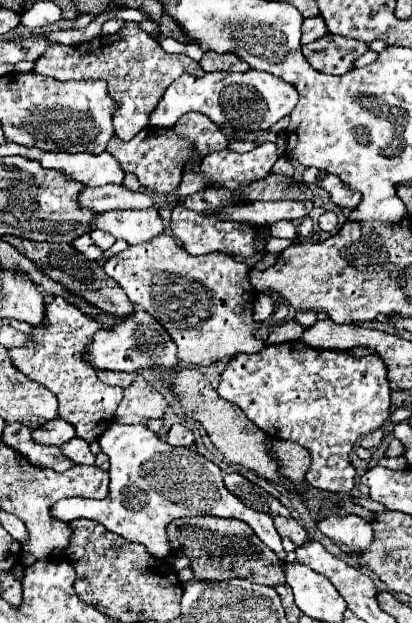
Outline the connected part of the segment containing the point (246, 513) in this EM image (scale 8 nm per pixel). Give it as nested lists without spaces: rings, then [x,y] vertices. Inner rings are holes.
[[[111,424],[99,438],[101,450],[109,456],[109,492],[107,498],[66,498],[51,507],[51,514],[65,522],[77,518],[95,520],[109,532],[123,536],[129,542],[139,542],[151,556],[167,558],[167,524],[181,516],[223,516],[247,522],[253,532],[273,550],[283,562],[285,551],[281,536],[273,526],[273,516],[255,512],[239,502],[223,484],[223,472],[217,464],[189,448],[169,446],[145,424],[123,426]],[[169,496],[169,498],[167,498]]]

